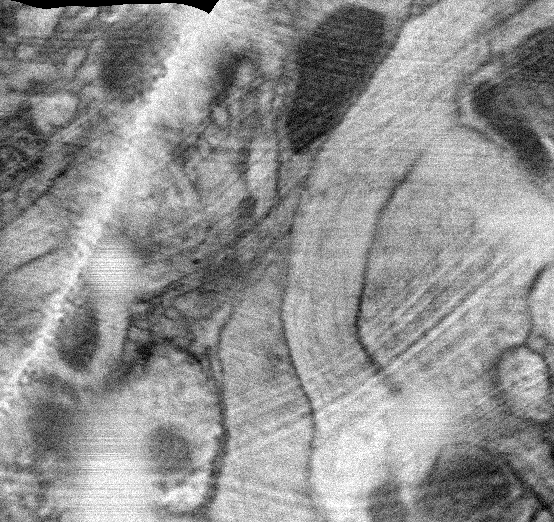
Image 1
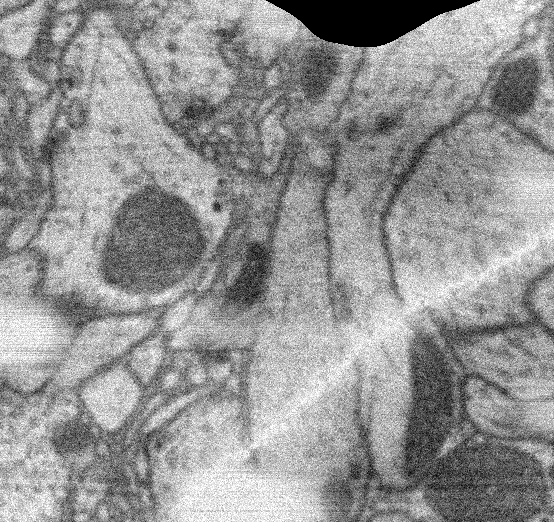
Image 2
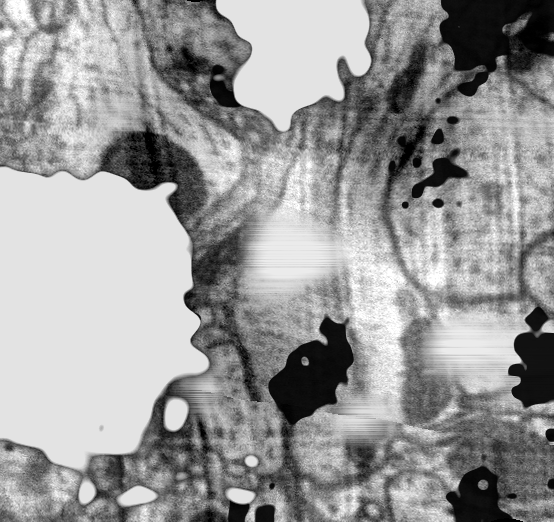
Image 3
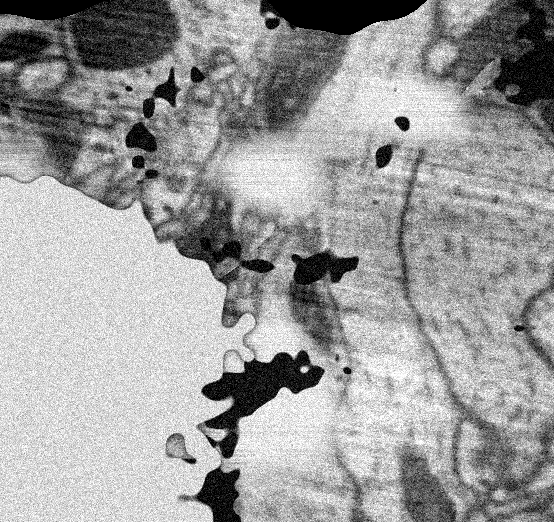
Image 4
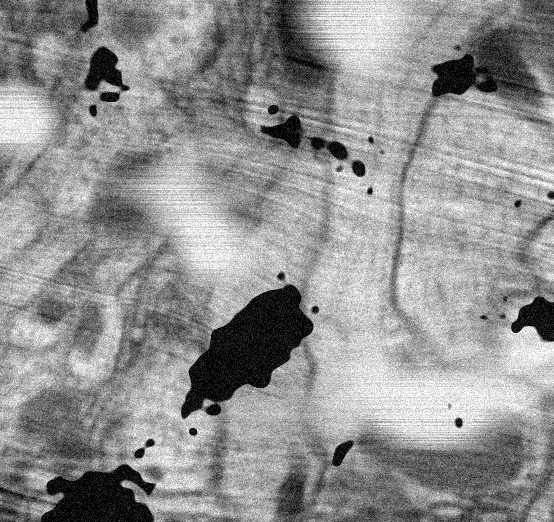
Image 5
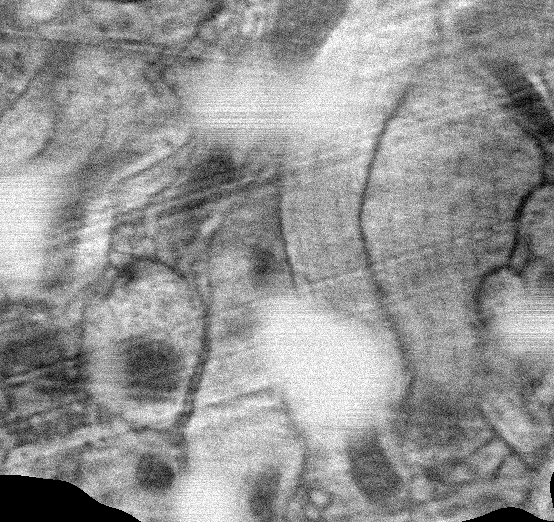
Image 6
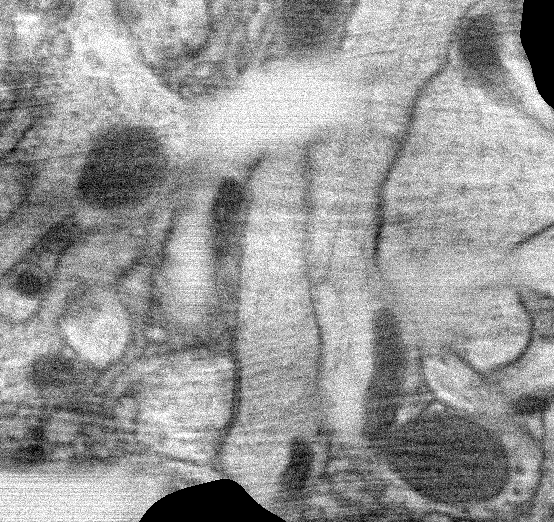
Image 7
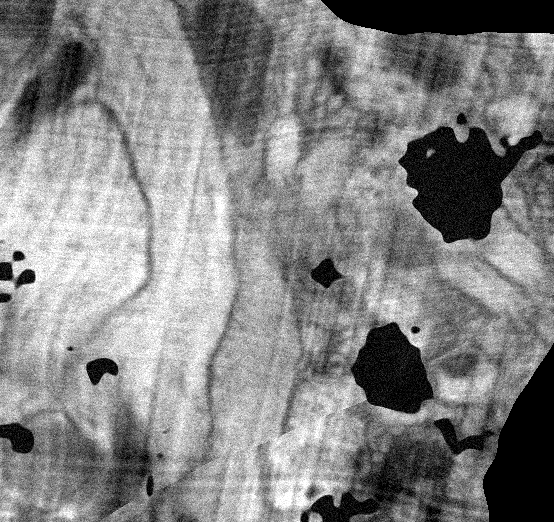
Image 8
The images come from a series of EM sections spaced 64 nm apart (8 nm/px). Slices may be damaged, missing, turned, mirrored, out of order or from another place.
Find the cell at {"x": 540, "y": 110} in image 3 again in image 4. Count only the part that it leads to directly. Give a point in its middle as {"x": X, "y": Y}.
{"x": 483, "y": 231}

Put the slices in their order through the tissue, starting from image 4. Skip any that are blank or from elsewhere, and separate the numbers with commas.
4, 6, 1, 8, 5, 7, 2, 3

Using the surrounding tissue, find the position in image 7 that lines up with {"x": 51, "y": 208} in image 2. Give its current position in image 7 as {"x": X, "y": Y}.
{"x": 28, "y": 125}

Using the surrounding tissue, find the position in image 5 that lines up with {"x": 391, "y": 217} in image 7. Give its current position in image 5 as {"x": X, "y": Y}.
{"x": 407, "y": 225}

